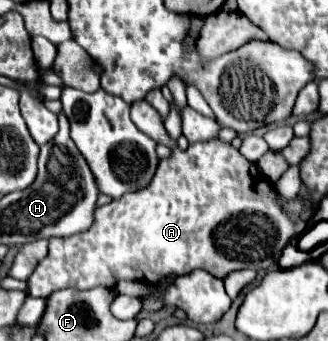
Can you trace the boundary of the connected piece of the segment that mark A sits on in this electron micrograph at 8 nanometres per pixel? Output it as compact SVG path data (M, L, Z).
M146 100L134 102L132 108L130 108L130 116L132 116L132 122L138 124L138 130L140 130L140 132L144 132L144 134L150 136L152 140L156 140L156 142L168 146L168 148L170 148L170 156L168 156L168 158L162 158L162 160L158 162L158 170L156 170L152 182L150 182L146 188L142 188L142 190L138 190L138 192L124 194L122 198L116 198L116 200L112 200L112 202L108 202L108 204L104 204L104 206L98 206L98 208L94 210L94 224L90 226L90 230L86 230L86 232L82 232L82 234L74 234L74 236L70 236L70 238L50 238L50 240L48 240L48 242L50 242L48 256L36 266L36 270L34 270L32 276L28 278L26 296L30 296L30 298L46 298L46 296L50 296L50 292L60 290L60 288L76 288L76 290L90 290L90 288L96 288L96 286L114 288L120 280L142 280L142 282L150 282L150 284L160 284L160 282L168 280L170 276L182 276L182 274L188 274L188 272L192 272L192 270L196 270L196 268L202 268L202 270L206 270L206 272L210 272L210 274L214 274L214 276L218 276L218 278L226 278L230 272L234 272L234 270L246 270L246 268L250 268L250 270L278 270L278 258L280 258L284 246L286 246L286 244L292 240L292 236L296 234L298 222L296 222L292 216L288 216L288 214L284 212L282 204L278 202L278 196L276 196L276 190L274 190L272 182L268 182L268 180L260 174L258 166L252 164L252 162L248 162L242 154L238 154L236 148L232 148L230 144L220 142L218 138L208 140L208 142L202 142L202 144L190 144L188 150L180 152L178 146L176 146L176 142L174 142L174 140L168 136L168 132L164 130L162 116L160 116L158 110L152 108Z

